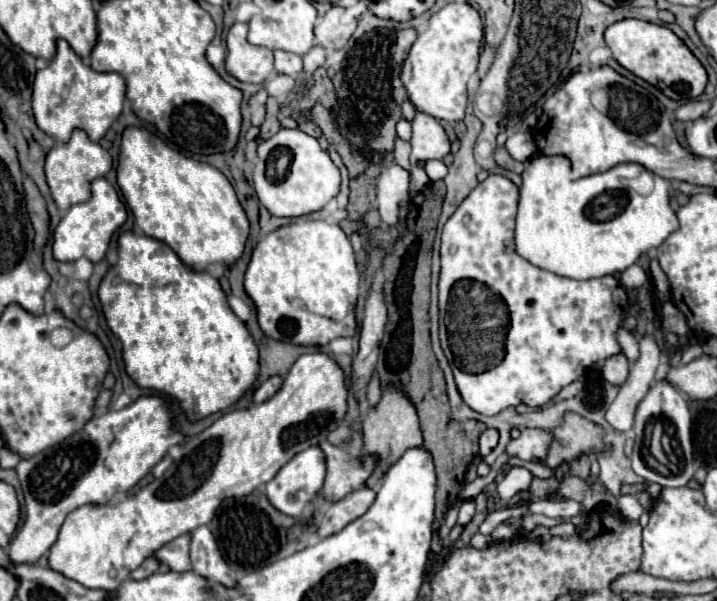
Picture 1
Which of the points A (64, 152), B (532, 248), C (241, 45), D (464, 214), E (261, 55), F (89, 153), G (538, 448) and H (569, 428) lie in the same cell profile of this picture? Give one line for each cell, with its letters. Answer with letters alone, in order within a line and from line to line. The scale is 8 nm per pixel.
A F
B
C E
D
G
H

